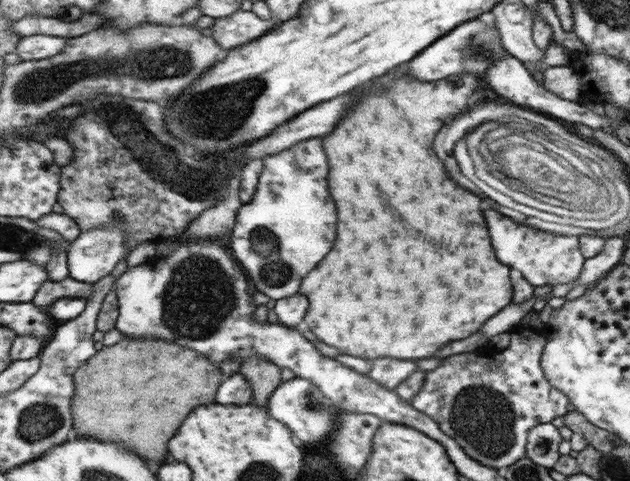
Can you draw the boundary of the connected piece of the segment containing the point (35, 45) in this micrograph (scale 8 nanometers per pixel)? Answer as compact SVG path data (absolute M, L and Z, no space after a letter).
M43 34L22 36L17 44L17 54L22 61L44 60L63 52L66 45L65 37Z

